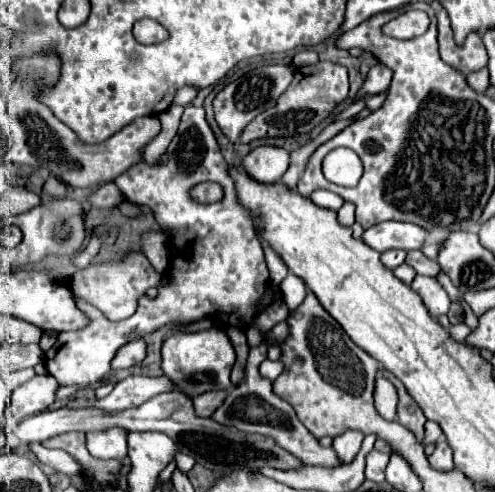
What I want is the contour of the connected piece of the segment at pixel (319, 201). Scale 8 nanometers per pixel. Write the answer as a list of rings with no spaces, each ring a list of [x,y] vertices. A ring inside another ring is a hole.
[[[317,190],[317,192],[313,192],[313,194],[311,194],[311,200],[313,200],[317,206],[329,208],[329,210],[339,210],[341,204],[343,204],[343,200],[341,200],[337,194],[329,192],[329,190]]]

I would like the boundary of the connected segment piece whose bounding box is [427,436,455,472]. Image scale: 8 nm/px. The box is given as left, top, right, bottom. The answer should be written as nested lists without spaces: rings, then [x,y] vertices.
[[[441,436],[441,440],[437,440],[435,452],[431,456],[427,456],[427,460],[429,460],[431,468],[435,468],[439,472],[449,472],[449,470],[455,468],[453,452],[451,452],[451,448],[449,448],[449,444],[447,444],[447,440],[443,436]]]

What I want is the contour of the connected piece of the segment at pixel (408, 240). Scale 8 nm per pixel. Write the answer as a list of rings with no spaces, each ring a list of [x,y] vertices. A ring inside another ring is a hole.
[[[381,222],[363,232],[363,242],[377,252],[417,250],[423,246],[427,232],[407,222]]]

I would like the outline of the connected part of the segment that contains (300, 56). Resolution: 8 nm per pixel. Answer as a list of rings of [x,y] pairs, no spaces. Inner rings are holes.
[[[301,50],[301,52],[297,52],[295,54],[295,58],[293,58],[293,62],[295,62],[295,66],[305,66],[305,64],[315,64],[319,58],[317,58],[317,54],[313,52],[313,50]]]

